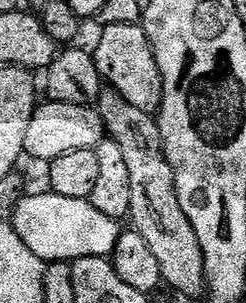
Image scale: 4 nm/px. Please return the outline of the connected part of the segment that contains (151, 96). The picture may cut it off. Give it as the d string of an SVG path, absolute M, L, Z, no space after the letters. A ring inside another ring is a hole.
M140 24L130 26L107 25L103 29L100 41L94 47L96 65L105 81L118 93L122 94L138 110L159 113L165 101L164 75L157 60L157 54L150 38Z

